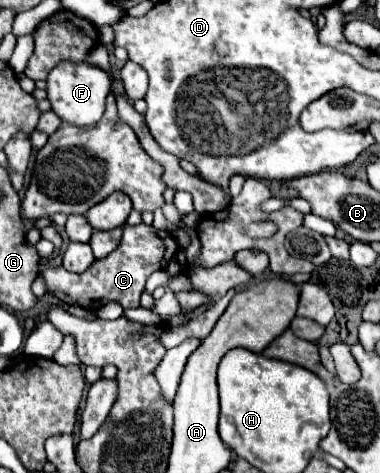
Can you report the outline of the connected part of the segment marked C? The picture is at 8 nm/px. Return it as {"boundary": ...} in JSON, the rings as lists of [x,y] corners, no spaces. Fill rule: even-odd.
{"boundary":[[[138,224],[138,226],[124,226],[124,236],[120,246],[102,260],[96,260],[86,272],[74,274],[66,268],[48,268],[42,272],[46,278],[46,288],[64,304],[78,304],[86,310],[98,310],[104,302],[118,302],[122,308],[138,308],[140,294],[144,292],[144,284],[148,276],[164,266],[168,266],[170,258],[178,252],[178,242],[172,236],[172,244],[166,242],[164,234],[158,232],[154,226]]]}

